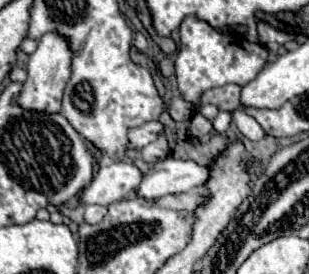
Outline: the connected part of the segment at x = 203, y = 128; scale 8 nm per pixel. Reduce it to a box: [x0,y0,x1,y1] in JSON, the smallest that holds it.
[191,113,211,137]

